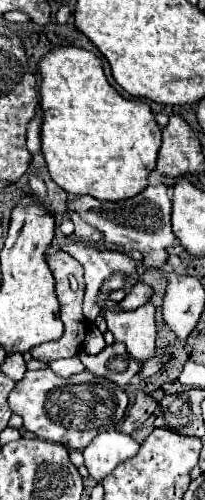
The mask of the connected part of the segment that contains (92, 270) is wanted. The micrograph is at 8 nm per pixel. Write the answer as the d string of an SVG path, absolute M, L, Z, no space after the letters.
M63 245L63 251L73 255L84 269L85 295L83 301L83 314L87 320L95 321L100 314L100 306L96 297L105 279L113 273L125 273L125 293L131 293L133 287L141 281L137 263L129 259L127 255L119 251L99 251L93 247L81 247L81 245Z

